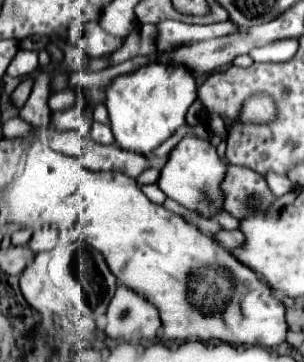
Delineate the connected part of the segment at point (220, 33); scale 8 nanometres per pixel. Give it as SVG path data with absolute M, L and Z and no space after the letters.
M162 21L158 29L160 29L160 35L158 35L156 45L160 51L166 51L174 45L188 45L194 41L236 35L236 31L242 31L232 21L224 21L216 25L188 25L182 21Z

